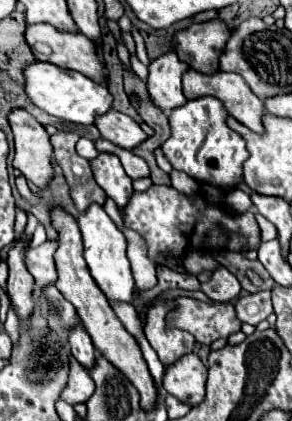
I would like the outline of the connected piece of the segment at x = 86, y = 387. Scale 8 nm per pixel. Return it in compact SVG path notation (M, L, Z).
M69 355L69 379L67 387L61 393L61 399L75 405L75 403L85 403L93 395L93 379L89 377L89 371L85 371L73 355Z

